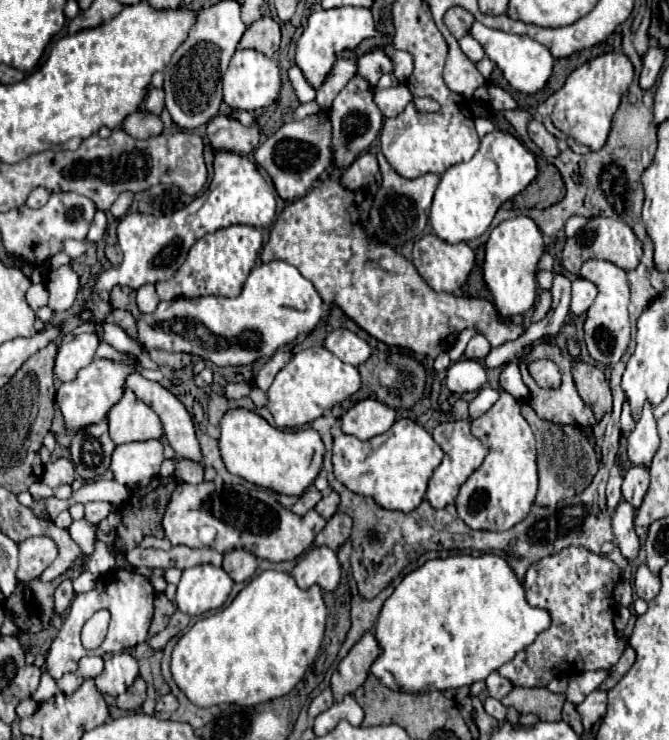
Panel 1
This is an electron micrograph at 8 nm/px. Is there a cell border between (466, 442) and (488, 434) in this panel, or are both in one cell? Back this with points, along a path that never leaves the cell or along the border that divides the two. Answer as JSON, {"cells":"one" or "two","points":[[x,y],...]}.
{"cells":"two","points":[[455,504],[460,487],[482,465],[488,454],[488,450],[482,445],[482,442],[472,435],[471,422]]}

